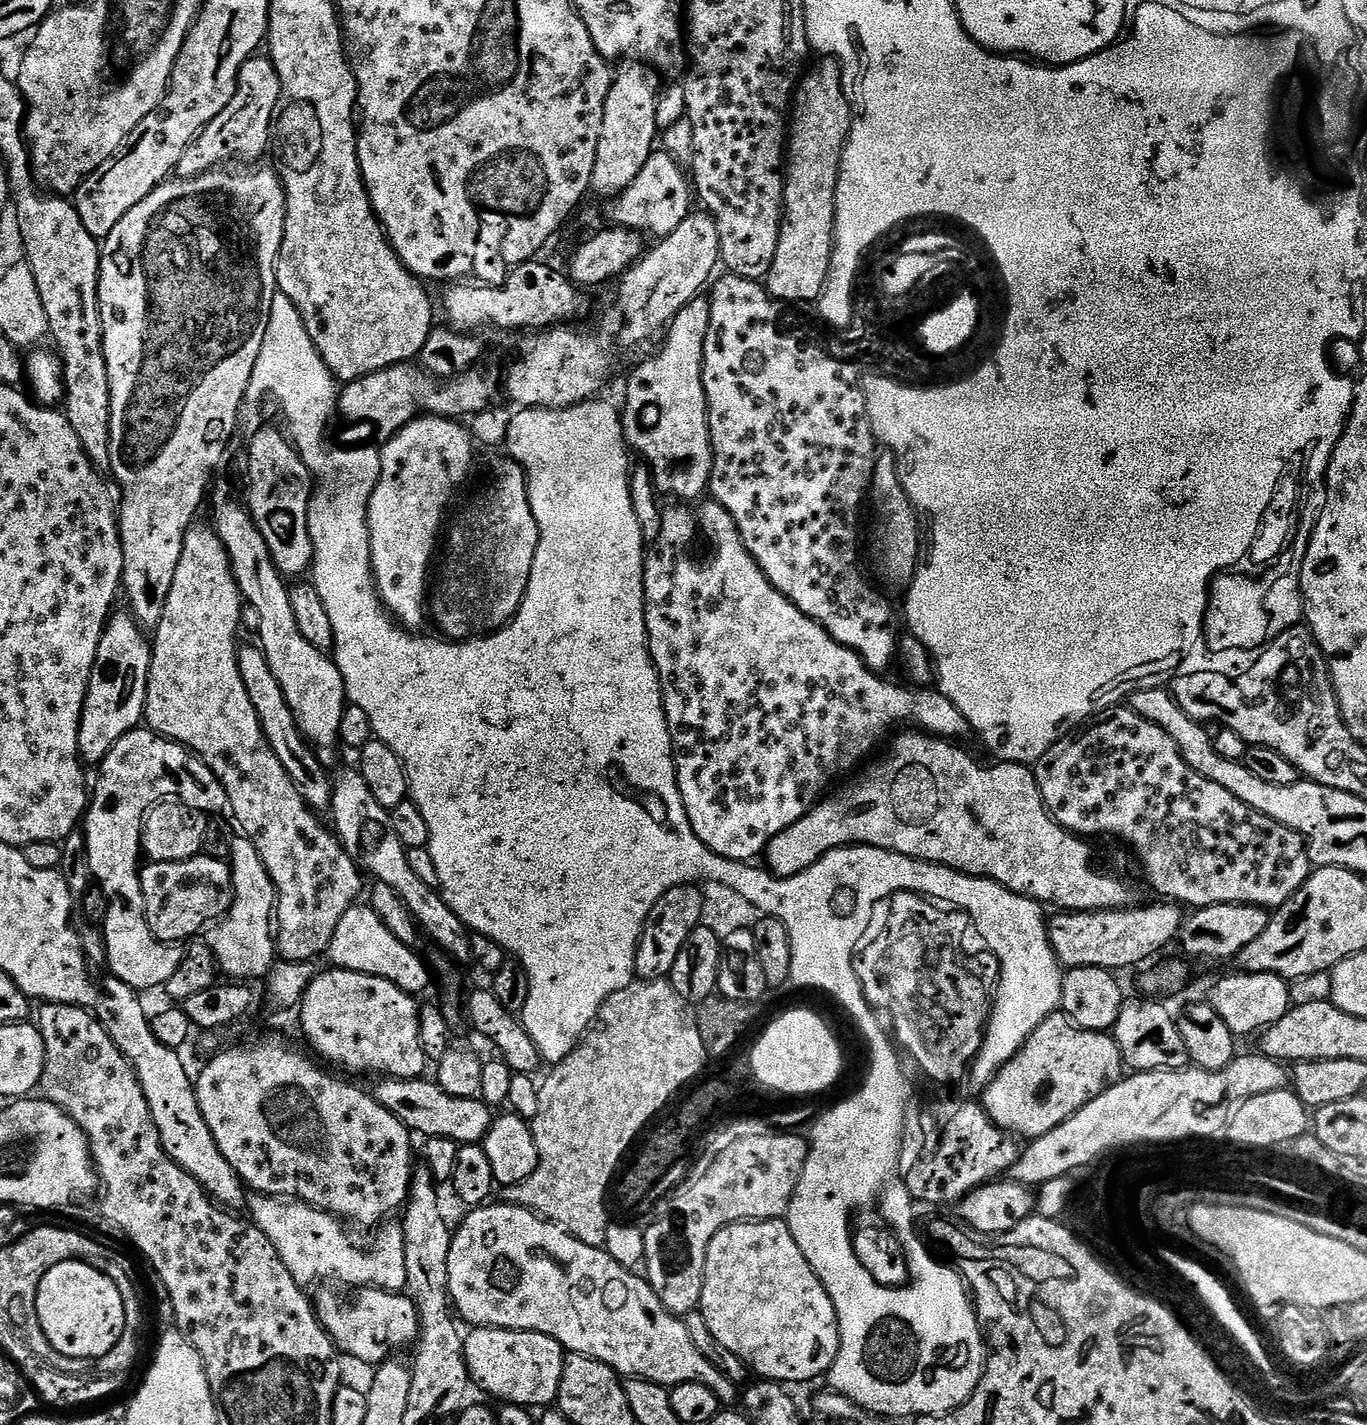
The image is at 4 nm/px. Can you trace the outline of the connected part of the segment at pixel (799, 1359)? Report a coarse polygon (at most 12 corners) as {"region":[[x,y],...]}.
{"region":[[783,1219],[706,1250],[698,1310],[757,1377],[821,1379],[837,1301]]}

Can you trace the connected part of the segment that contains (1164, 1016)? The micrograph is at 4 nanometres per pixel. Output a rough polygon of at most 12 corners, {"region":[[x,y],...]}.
{"region":[[1125,999],[1114,1035],[1137,1072],[1189,1067],[1177,1017]]}

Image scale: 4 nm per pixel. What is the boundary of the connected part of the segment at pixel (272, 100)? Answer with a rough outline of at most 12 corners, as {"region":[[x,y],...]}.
{"region":[[251,56],[234,98],[182,154],[181,177],[273,143],[278,70]]}

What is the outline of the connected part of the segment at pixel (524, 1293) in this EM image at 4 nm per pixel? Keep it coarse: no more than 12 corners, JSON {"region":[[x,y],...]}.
{"region":[[529,1208],[450,1246],[465,1325],[546,1334],[621,1377],[737,1385],[643,1275]]}

